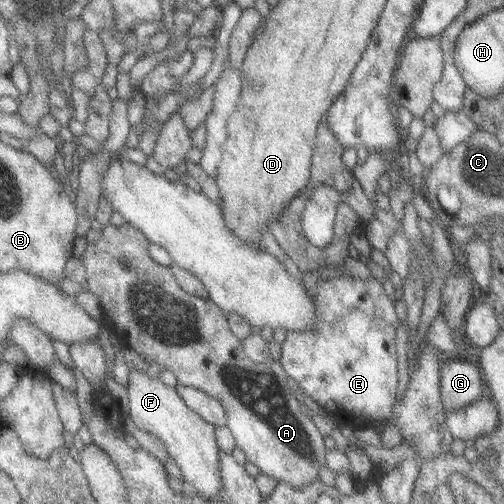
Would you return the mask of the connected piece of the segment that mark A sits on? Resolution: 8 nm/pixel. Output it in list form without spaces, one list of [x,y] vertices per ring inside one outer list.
[[[108,222],[105,227],[101,226],[98,232],[90,236],[89,241],[85,246],[85,250],[80,254],[79,259],[85,271],[85,282],[83,283],[83,287],[85,290],[91,292],[91,294],[97,299],[102,312],[102,319],[107,322],[110,332],[116,336],[116,340],[121,345],[132,348],[145,364],[157,364],[160,371],[169,371],[169,373],[171,373],[175,378],[176,383],[179,385],[189,386],[189,388],[199,390],[200,392],[211,396],[211,398],[215,398],[219,406],[221,406],[223,414],[225,414],[224,427],[231,433],[231,436],[235,441],[235,448],[238,448],[245,455],[246,462],[251,462],[251,464],[257,468],[259,473],[278,482],[285,482],[293,488],[301,488],[306,484],[311,484],[318,480],[318,470],[320,467],[327,467],[325,464],[326,449],[323,445],[323,438],[310,418],[306,417],[300,411],[294,396],[286,385],[287,378],[285,377],[279,362],[272,361],[270,368],[267,370],[261,370],[260,366],[249,361],[242,352],[241,340],[235,337],[229,330],[226,315],[224,315],[223,312],[221,312],[209,299],[202,299],[201,297],[189,295],[180,289],[179,285],[175,283],[174,275],[170,271],[170,267],[157,264],[148,255],[148,245],[148,240],[145,240],[145,237],[132,226],[125,223],[115,226]]]

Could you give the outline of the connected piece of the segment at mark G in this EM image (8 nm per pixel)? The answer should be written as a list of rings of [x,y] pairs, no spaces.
[[[454,358],[441,364],[439,379],[440,400],[444,412],[465,408],[481,398],[483,380],[473,361]]]

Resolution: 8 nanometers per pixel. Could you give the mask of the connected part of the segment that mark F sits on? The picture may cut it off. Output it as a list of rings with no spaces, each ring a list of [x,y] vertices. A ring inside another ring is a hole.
[[[128,369],[127,399],[128,418],[137,430],[157,438],[165,447],[167,456],[179,468],[180,479],[188,491],[196,493],[202,500],[220,500],[221,479],[219,450],[215,444],[214,428],[191,412],[173,387],[165,386],[159,378],[148,377],[144,371]]]

